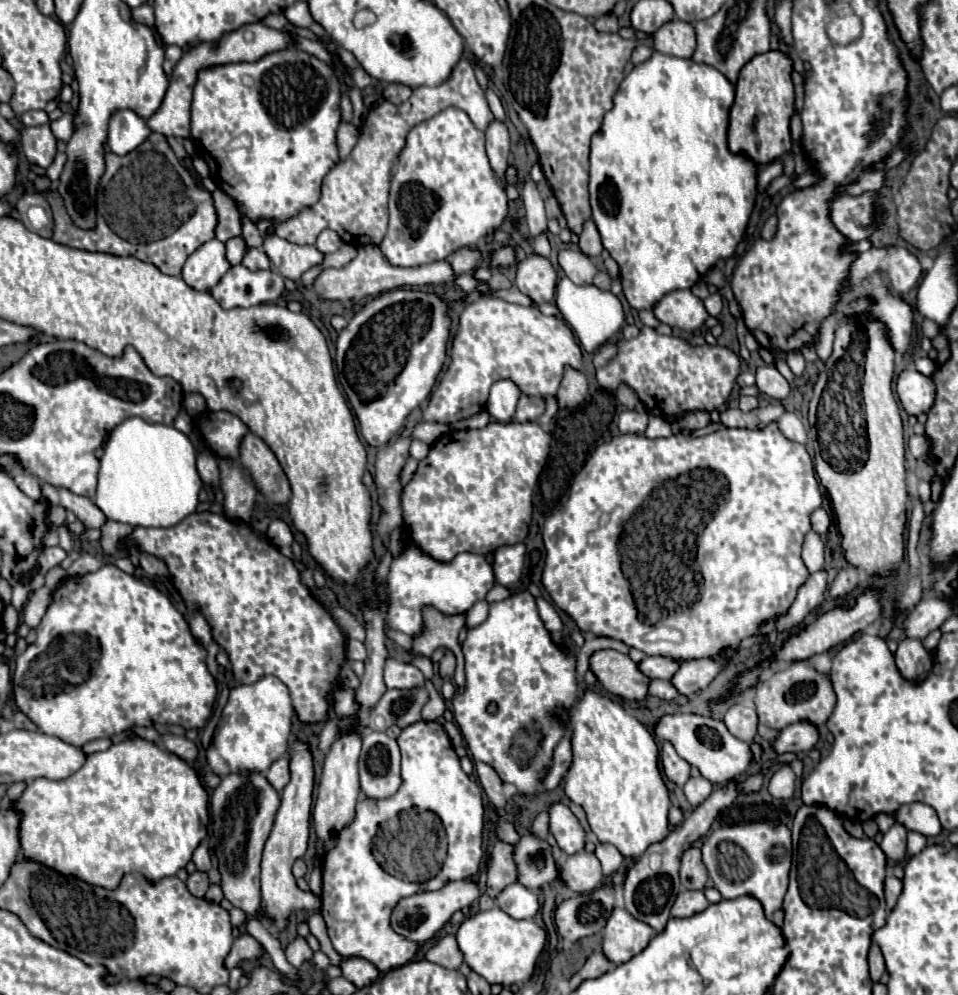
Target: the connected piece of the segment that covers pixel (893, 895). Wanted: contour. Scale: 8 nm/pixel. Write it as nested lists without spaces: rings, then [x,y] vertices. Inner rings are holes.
[[[888,876],[888,878],[886,878],[886,888],[884,888],[884,894],[886,894],[886,904],[888,904],[888,910],[892,910],[892,908],[896,906],[898,896],[902,894],[902,880],[898,880],[896,876]]]

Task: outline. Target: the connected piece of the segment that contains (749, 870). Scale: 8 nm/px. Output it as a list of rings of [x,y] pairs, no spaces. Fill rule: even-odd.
[[[752,822],[742,826],[722,826],[708,834],[702,854],[714,888],[718,888],[722,898],[728,900],[752,894],[762,902],[766,916],[772,916],[782,906],[792,864],[790,830],[784,824],[774,826],[766,822]]]

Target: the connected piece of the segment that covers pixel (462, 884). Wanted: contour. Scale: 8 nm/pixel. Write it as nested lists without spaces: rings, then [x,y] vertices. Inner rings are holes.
[[[460,880],[460,882],[448,882],[442,890],[436,892],[422,892],[422,894],[414,894],[410,898],[404,898],[396,910],[392,912],[392,928],[414,940],[414,942],[428,942],[434,938],[434,934],[450,920],[450,916],[456,910],[468,908],[474,900],[480,898],[480,886],[474,880]]]

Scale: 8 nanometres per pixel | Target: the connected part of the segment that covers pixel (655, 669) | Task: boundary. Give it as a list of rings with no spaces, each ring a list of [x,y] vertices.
[[[646,656],[638,668],[644,676],[648,678],[664,678],[670,680],[674,676],[674,670],[678,670],[678,662],[672,658],[664,658],[664,656]]]

